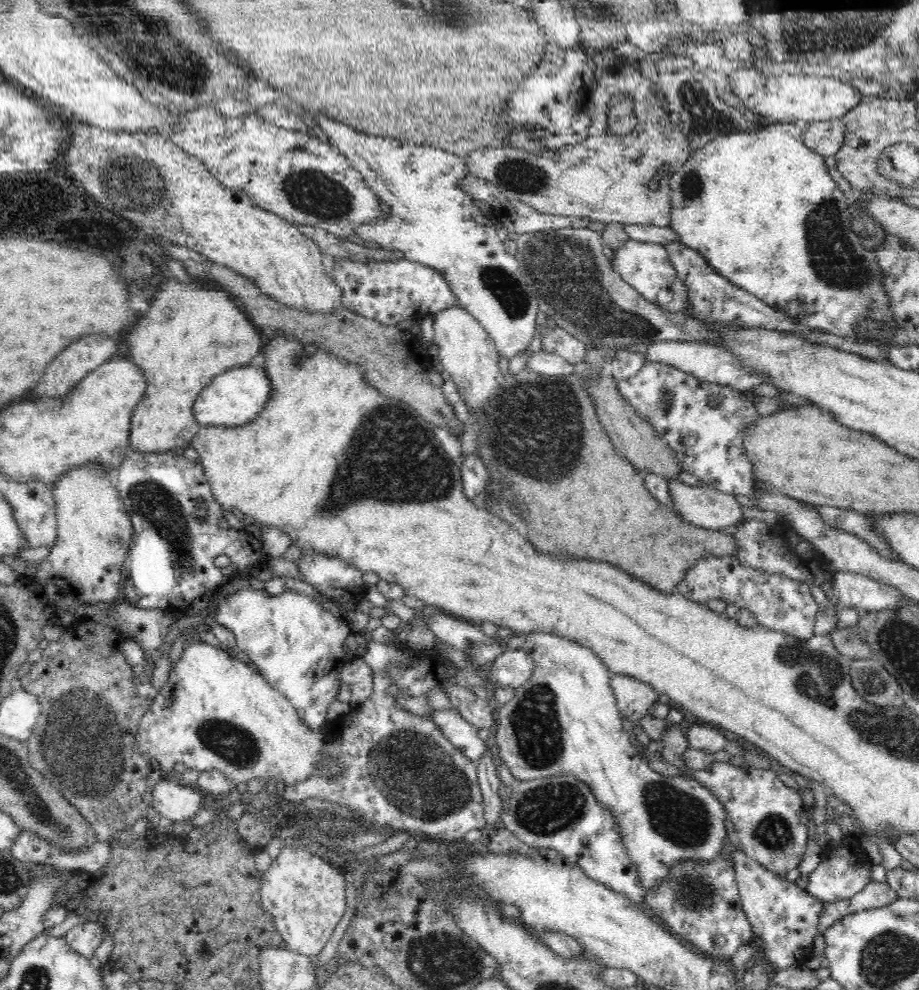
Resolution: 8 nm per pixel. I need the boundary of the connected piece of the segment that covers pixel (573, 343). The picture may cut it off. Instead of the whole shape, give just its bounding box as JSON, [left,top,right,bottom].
[541,325,587,367]

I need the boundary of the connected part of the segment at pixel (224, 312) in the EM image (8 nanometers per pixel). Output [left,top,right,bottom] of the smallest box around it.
[128,278,262,452]

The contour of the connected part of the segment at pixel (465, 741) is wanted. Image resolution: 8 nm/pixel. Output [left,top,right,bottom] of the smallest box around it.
[429,710,488,763]

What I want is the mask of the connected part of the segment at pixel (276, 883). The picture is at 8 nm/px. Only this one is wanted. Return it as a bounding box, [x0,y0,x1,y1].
[261,844,346,959]

